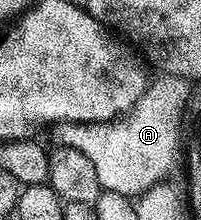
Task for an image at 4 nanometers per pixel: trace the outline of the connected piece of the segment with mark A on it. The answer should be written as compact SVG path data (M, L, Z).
M184 79L177 80L163 80L160 84L157 84L156 88L153 88L151 92L149 92L148 96L141 101L141 104L138 104L137 111L134 113L127 112L124 116L118 116L115 120L105 120L101 124L69 124L68 126L62 127L60 129L61 136L66 145L68 147L74 148L75 150L79 150L83 154L87 154L87 158L91 158L91 166L95 166L95 174L99 174L99 182L101 183L102 189L106 192L114 192L115 194L123 194L124 196L130 198L140 197L141 194L139 190L141 188L145 188L146 185L153 183L153 181L157 180L158 177L165 176L166 172L169 172L169 169L172 165L175 164L177 159L179 159L179 151L175 148L175 141L177 141L177 132L174 131L174 128L177 124L177 116L178 113L181 112L182 101L185 100L185 86Z

